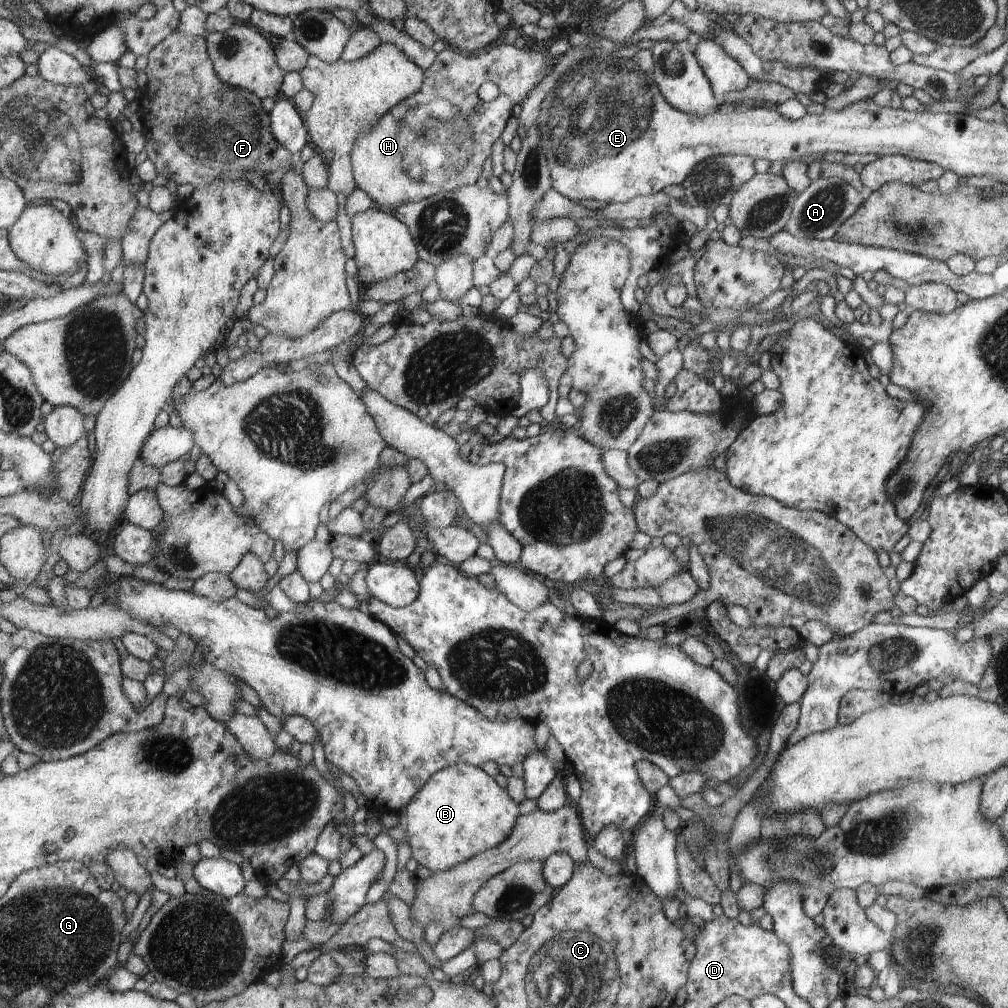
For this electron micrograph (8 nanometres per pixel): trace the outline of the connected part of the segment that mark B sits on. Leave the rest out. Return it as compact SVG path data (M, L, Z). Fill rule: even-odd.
M458 763L436 772L407 804L403 815L403 827L407 843L411 848L411 856L420 866L426 866L435 873L451 869L460 862L474 857L475 854L482 853L486 849L494 849L506 841L517 824L518 803L482 768L476 768L470 763Z

